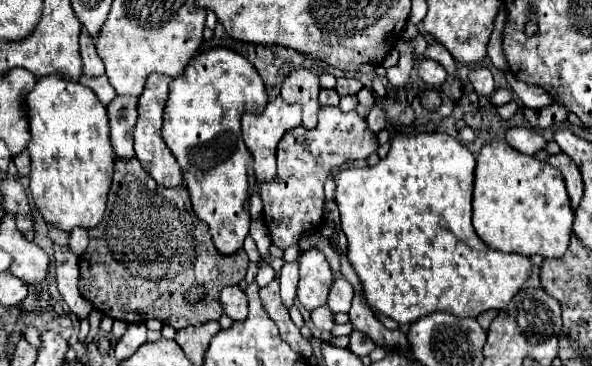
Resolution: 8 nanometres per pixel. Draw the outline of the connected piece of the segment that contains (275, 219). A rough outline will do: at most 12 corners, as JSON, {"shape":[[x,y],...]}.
{"shape":[[322,107],[290,129],[260,183],[272,243],[324,223],[324,181],[368,159],[378,137],[356,111]]}

